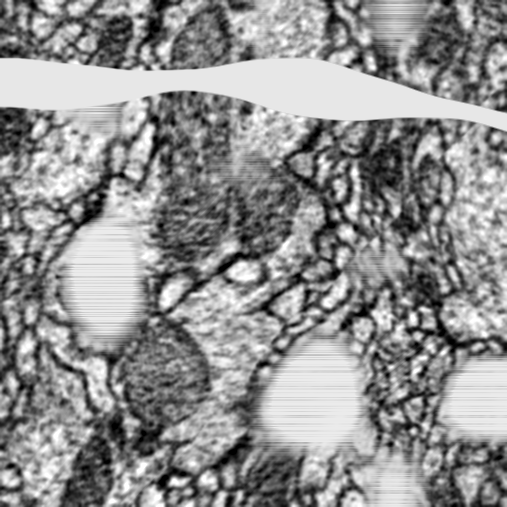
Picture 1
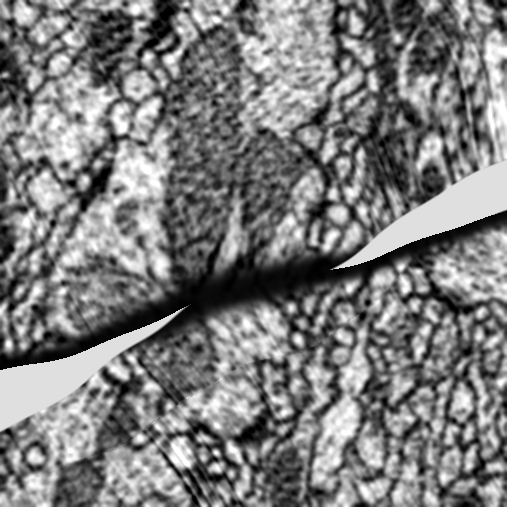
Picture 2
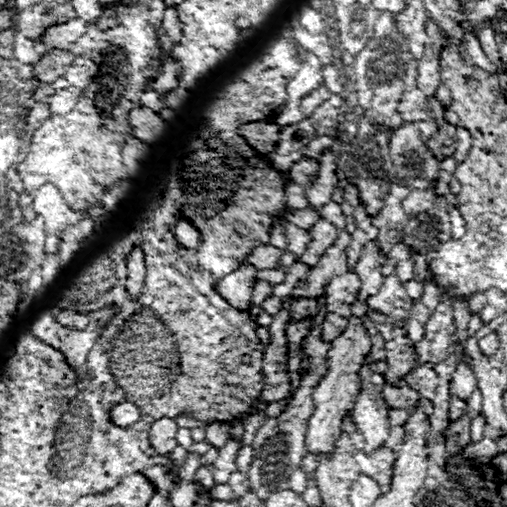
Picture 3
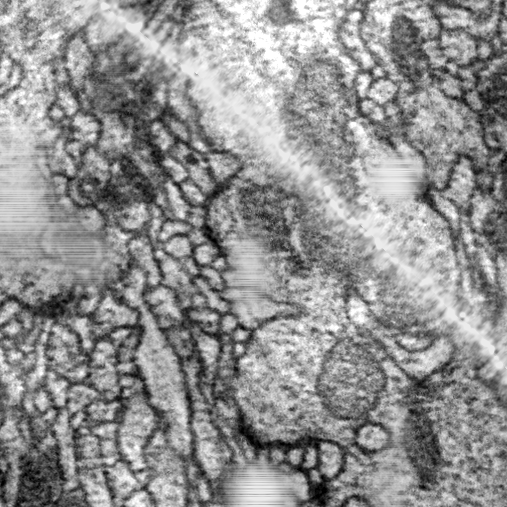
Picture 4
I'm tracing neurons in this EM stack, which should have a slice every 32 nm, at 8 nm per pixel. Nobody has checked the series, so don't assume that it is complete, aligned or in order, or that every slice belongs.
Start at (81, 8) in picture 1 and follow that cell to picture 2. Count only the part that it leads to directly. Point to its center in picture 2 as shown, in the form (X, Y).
(60, 0)

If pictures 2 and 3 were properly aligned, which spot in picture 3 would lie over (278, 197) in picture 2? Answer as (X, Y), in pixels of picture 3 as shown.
(218, 188)

